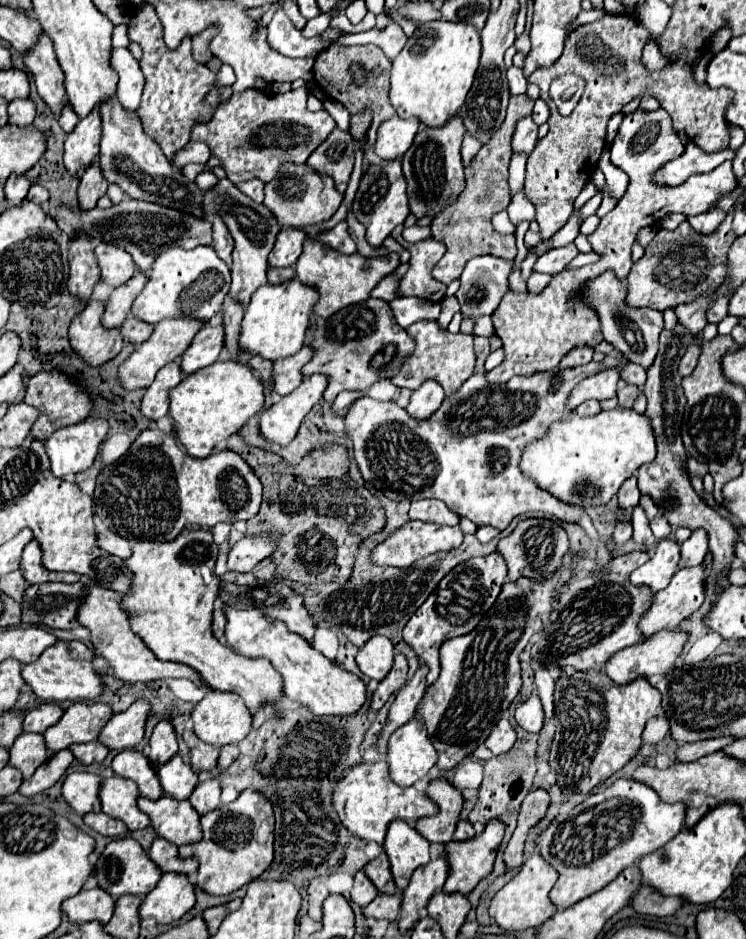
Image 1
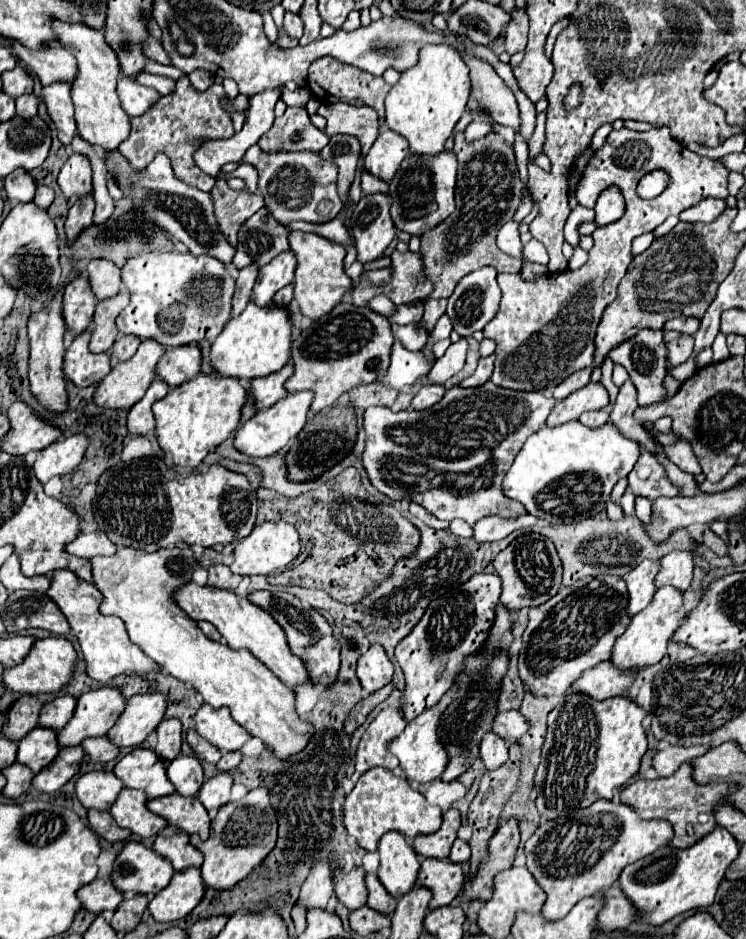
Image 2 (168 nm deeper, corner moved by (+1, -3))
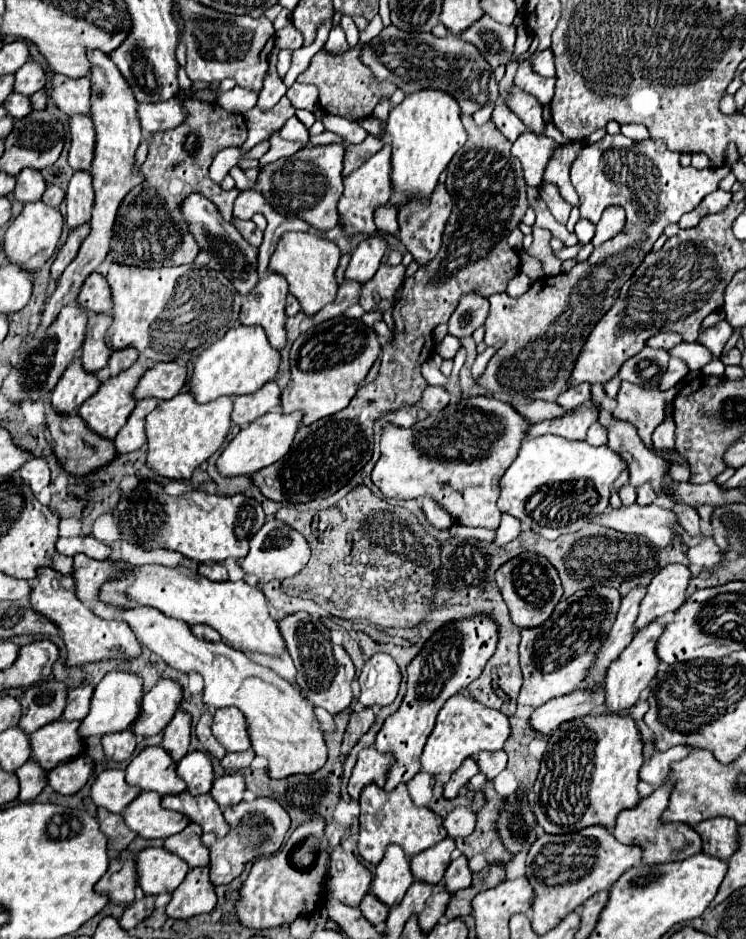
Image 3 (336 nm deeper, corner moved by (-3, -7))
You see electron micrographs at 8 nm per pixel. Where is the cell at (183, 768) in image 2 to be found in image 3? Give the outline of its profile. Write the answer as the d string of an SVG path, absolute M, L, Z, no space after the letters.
M205 751L187 753L177 763L177 773L187 783L187 791L191 795L209 793L209 789L213 785L213 767L211 767L211 759Z

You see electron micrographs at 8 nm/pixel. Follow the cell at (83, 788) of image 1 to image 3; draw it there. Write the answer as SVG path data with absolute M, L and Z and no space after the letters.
M107 769L99 773L91 787L91 799L97 807L105 807L111 813L121 813L137 795L139 787L125 783L123 769Z

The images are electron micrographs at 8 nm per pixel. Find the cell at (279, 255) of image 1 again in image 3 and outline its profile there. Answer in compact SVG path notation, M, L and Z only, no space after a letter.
M269 273L257 283L257 287L253 287L239 313L241 325L263 327L267 341L271 343L271 347L277 347L277 351L281 351L287 343L285 297L287 281L277 273Z

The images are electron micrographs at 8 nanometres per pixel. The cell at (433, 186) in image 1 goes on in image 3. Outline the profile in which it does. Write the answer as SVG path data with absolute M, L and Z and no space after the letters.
M439 183L433 191L433 197L431 197L431 203L429 205L421 205L421 203L407 203L403 207L399 207L399 239L401 243L407 247L407 251L413 255L413 259L421 265L427 265L439 251L441 247L441 235L443 235L443 229L445 229L445 223L451 215L451 195L445 191L445 185Z

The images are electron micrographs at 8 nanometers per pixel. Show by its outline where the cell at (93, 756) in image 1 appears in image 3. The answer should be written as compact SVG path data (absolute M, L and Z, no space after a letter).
M125 729L125 731L119 731L119 733L109 733L103 737L103 749L105 749L105 755L113 761L125 761L127 757L133 755L135 751L135 735L131 729Z

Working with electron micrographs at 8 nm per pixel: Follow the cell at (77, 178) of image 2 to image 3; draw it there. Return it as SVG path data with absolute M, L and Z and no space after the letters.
M77 171L67 187L67 215L65 223L69 229L75 229L83 223L91 221L91 207L93 207L93 187L91 187L91 175L87 171Z

